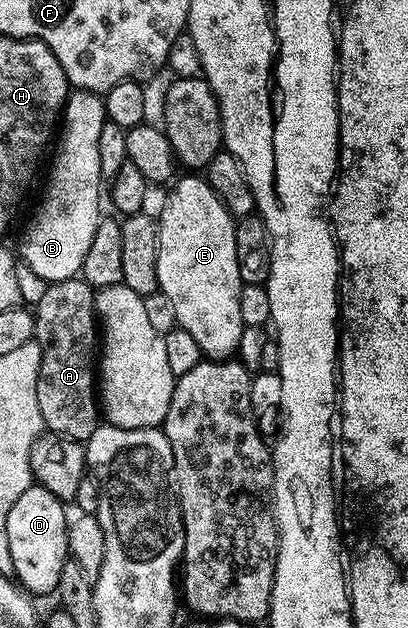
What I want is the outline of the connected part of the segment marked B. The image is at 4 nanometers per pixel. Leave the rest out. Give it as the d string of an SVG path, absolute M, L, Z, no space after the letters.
M75 89L68 94L67 105L61 112L63 140L51 163L51 187L63 191L71 186L71 203L41 204L35 224L24 233L23 244L17 247L36 277L47 283L76 278L83 270L85 253L89 253L89 244L101 218L99 186L105 183L98 153L104 120L103 101L96 92Z

